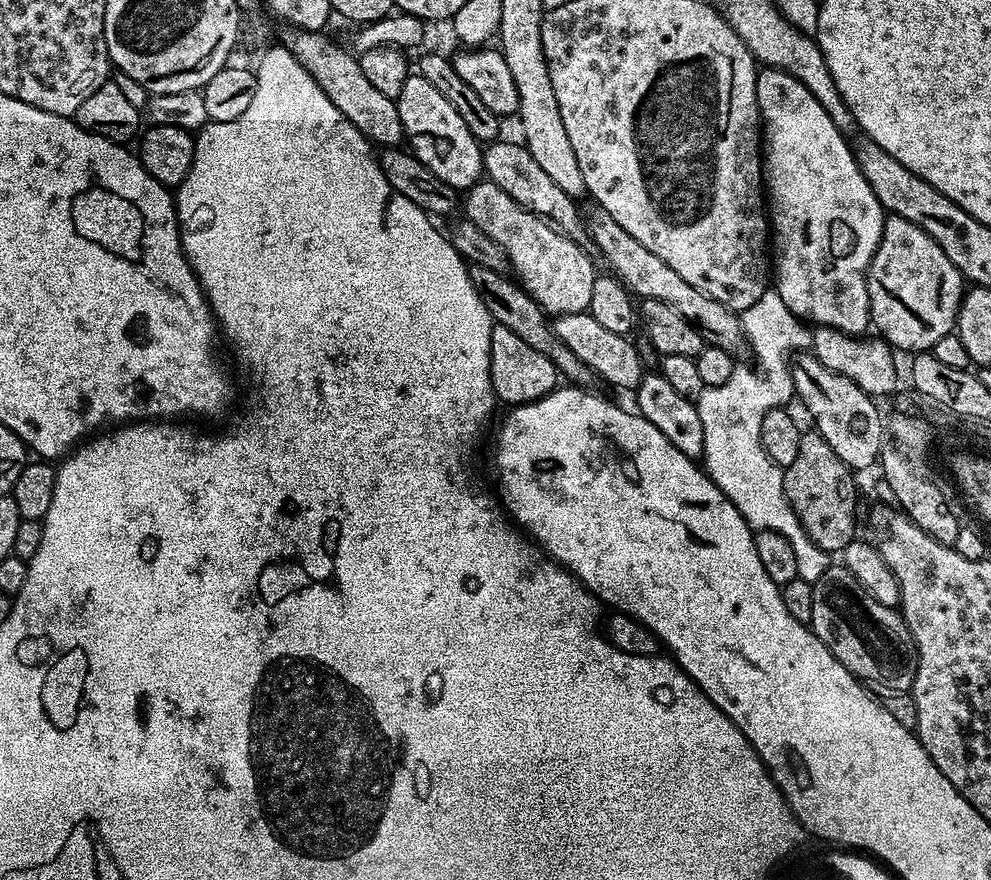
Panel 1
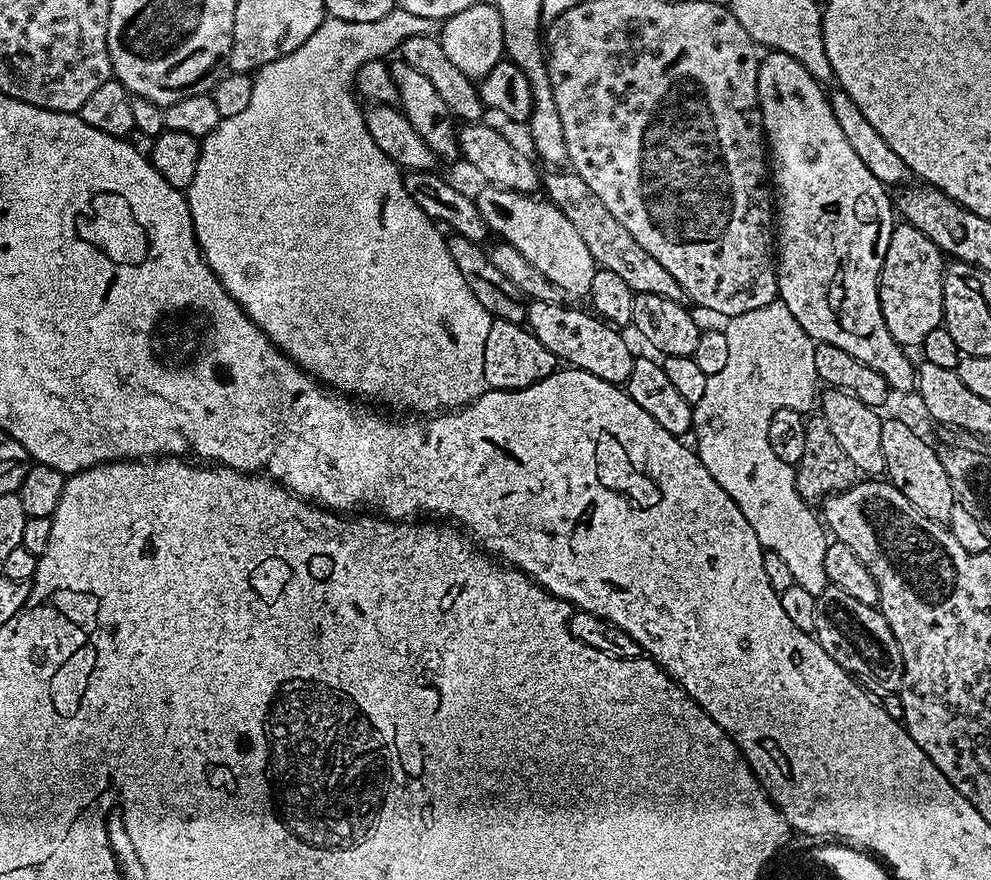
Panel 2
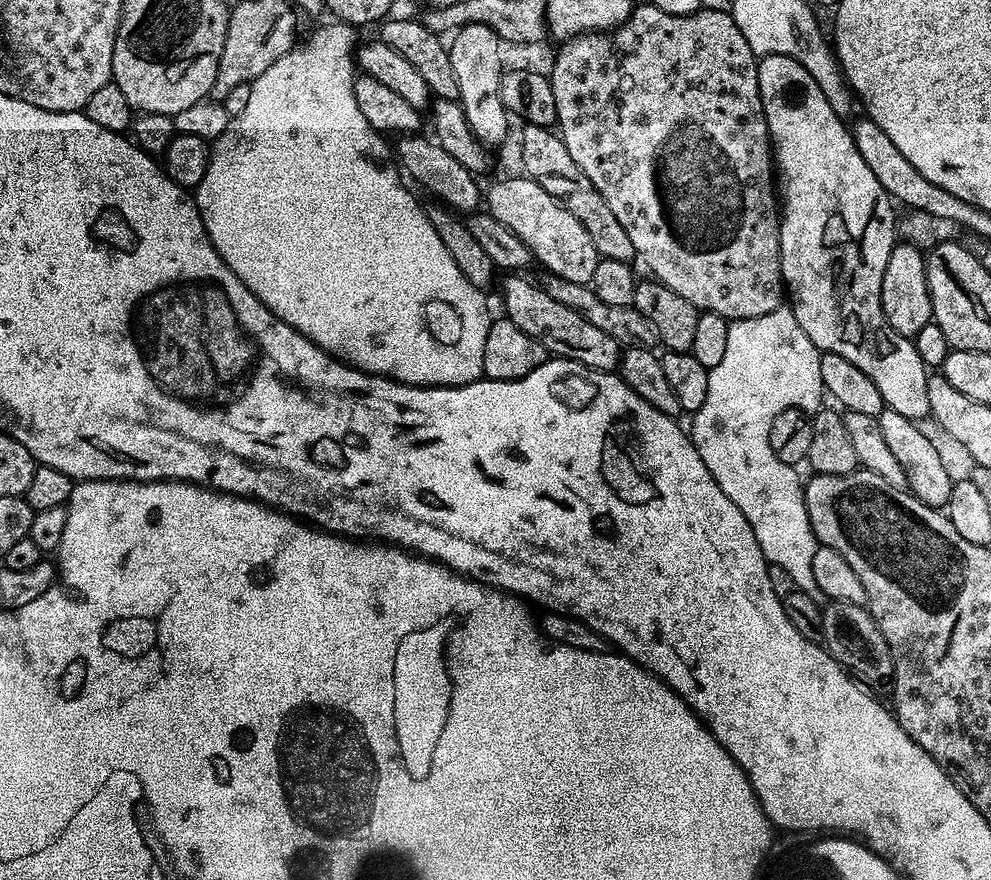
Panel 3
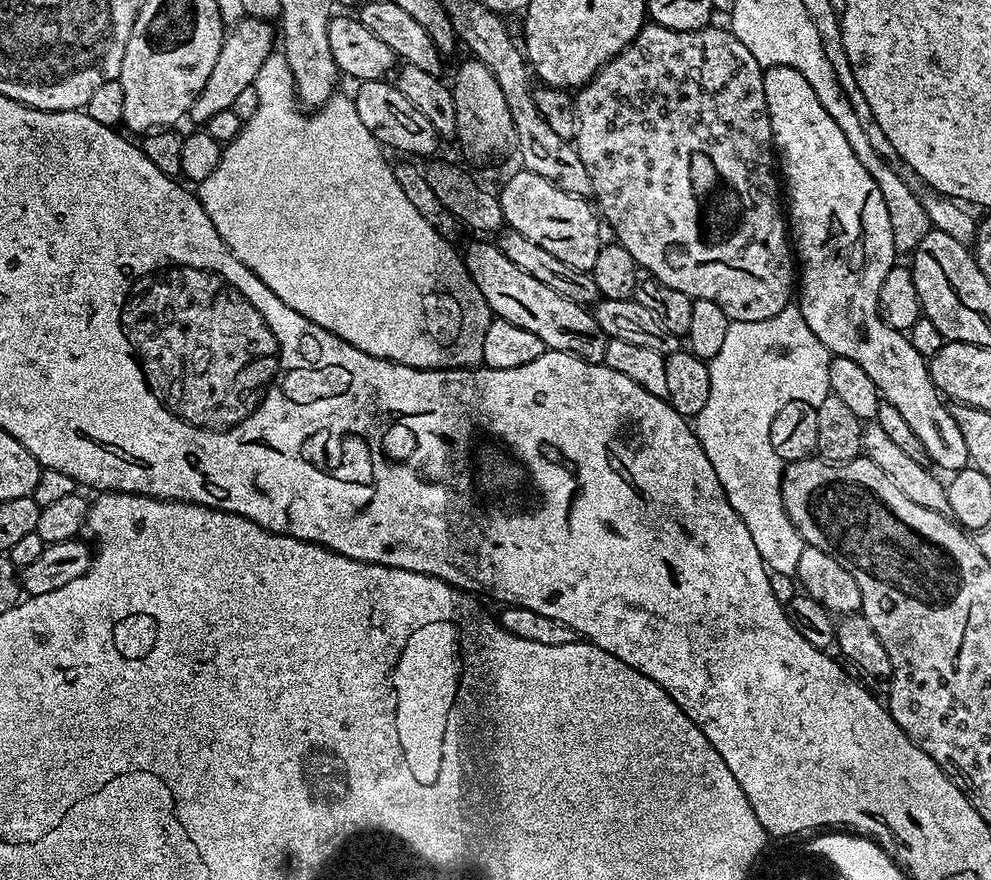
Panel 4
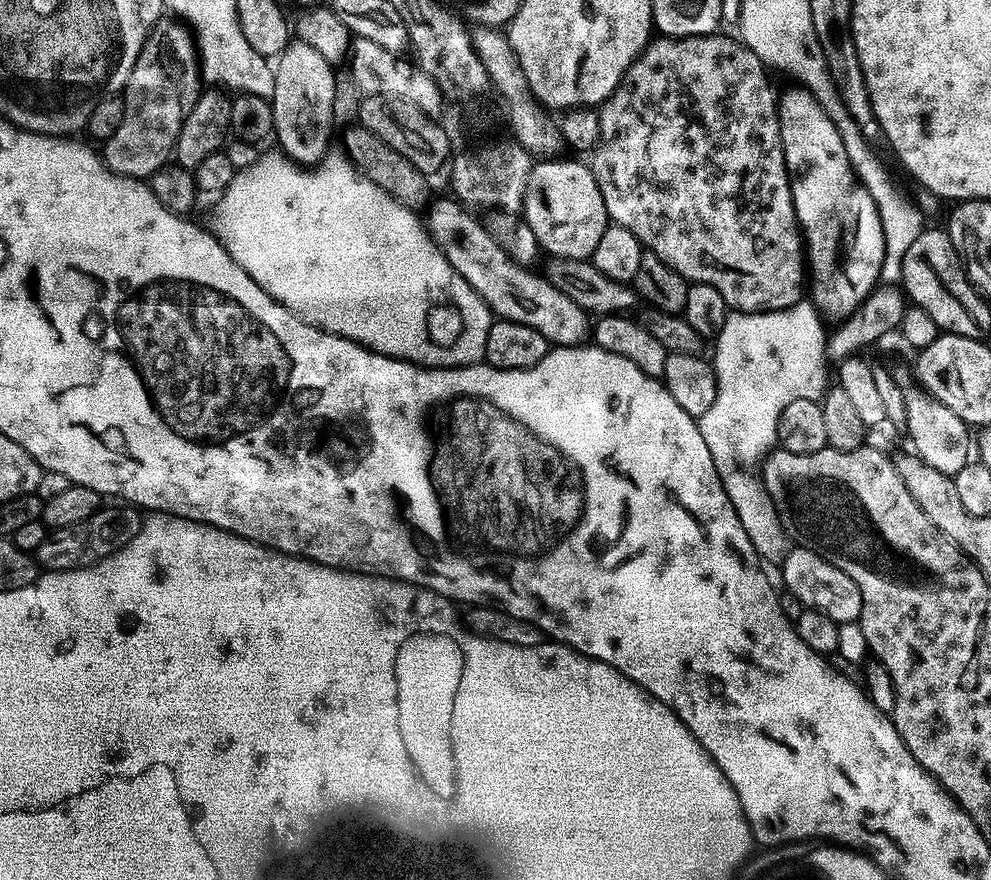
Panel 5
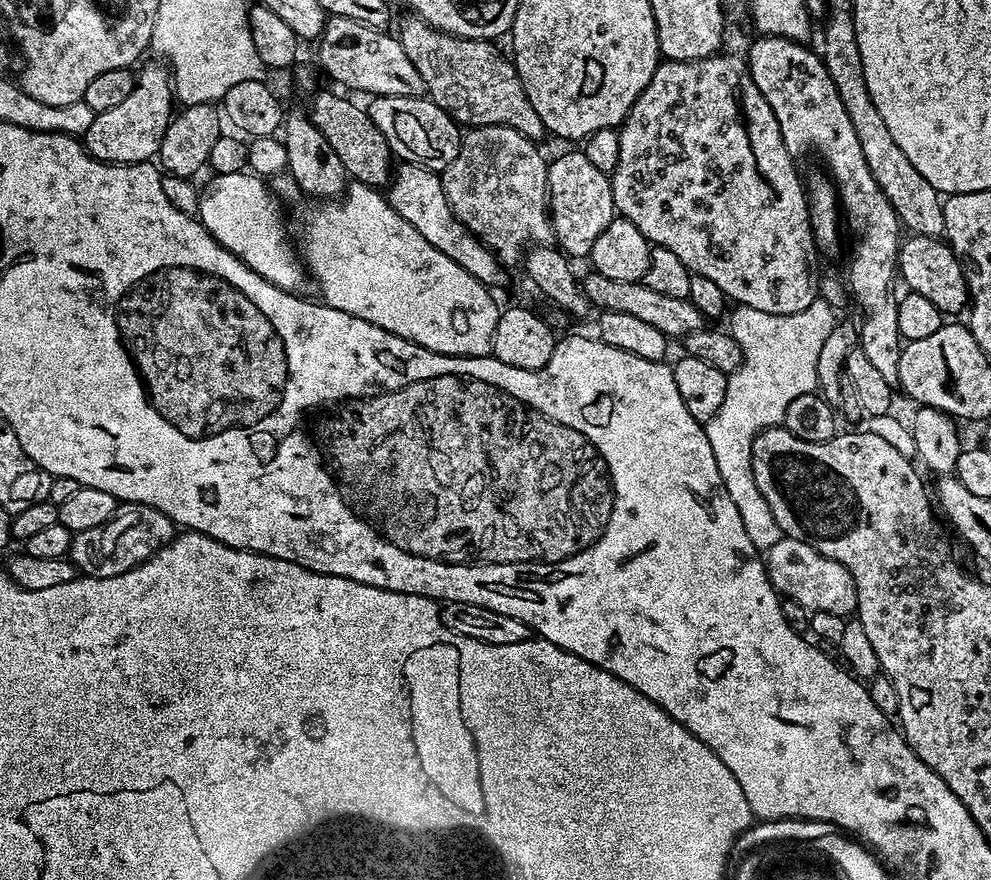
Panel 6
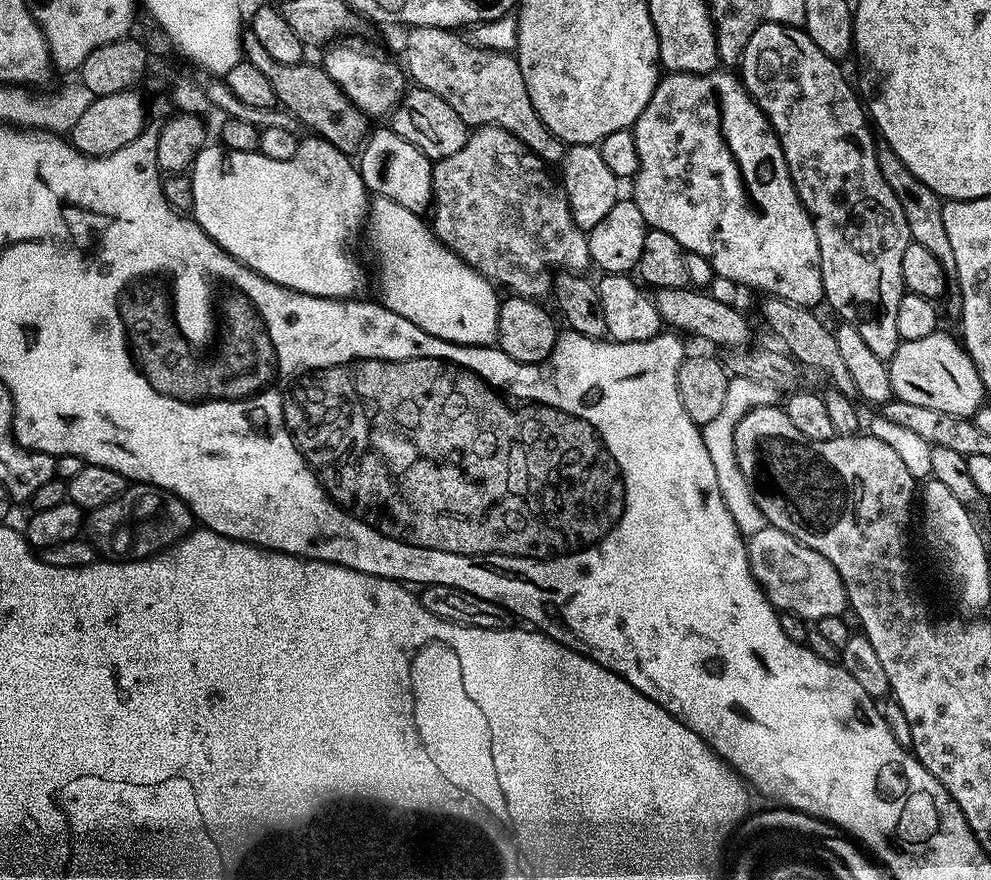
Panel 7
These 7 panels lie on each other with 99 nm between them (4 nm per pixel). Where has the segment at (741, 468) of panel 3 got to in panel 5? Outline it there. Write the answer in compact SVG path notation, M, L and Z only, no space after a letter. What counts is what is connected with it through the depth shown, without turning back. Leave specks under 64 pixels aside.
M797 298L786 302L786 306L778 306L778 310L770 310L770 314L729 315L715 344L714 367L718 394L714 398L714 406L710 406L710 410L706 410L706 414L698 418L700 438L706 440L710 458L714 458L714 470L730 502L734 502L734 514L738 514L742 532L749 536L757 557L761 561L769 560L770 563L779 565L790 551L790 537L782 526L778 510L764 485L762 465L768 453L777 447L776 427L782 410L786 410L786 406L790 406L790 402L798 398L817 402L824 399L830 384L828 337L820 329L818 322L814 322L814 314L810 314L808 303Z

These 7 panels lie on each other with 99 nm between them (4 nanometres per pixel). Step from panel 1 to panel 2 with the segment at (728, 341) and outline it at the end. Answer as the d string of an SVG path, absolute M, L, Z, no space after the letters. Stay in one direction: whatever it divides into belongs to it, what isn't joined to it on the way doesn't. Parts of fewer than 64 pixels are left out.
M548 170L542 176L542 192L547 199L552 201L554 207L562 210L566 218L570 218L574 230L578 230L582 242L590 250L590 254L596 259L597 265L606 270L614 270L614 274L621 276L626 281L626 286L630 286L632 292L641 292L642 294L662 294L662 298L683 301L685 299L684 291L678 286L674 274L662 266L662 262L650 258L638 242L634 242L634 234L606 210L602 198L582 182L582 178L571 170Z

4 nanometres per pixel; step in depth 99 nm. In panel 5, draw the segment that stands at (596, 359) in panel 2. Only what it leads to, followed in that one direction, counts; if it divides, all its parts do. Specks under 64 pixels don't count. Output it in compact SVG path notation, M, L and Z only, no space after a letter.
M452 202L438 212L438 225L454 258L468 271L470 278L474 278L482 294L486 294L488 307L493 313L510 314L510 318L522 318L522 322L538 326L552 346L590 348L597 343L598 316L565 291L558 290L541 271L535 272L533 265L521 263L512 247L486 230L486 226L482 226L482 222L478 222L478 218L459 202Z

